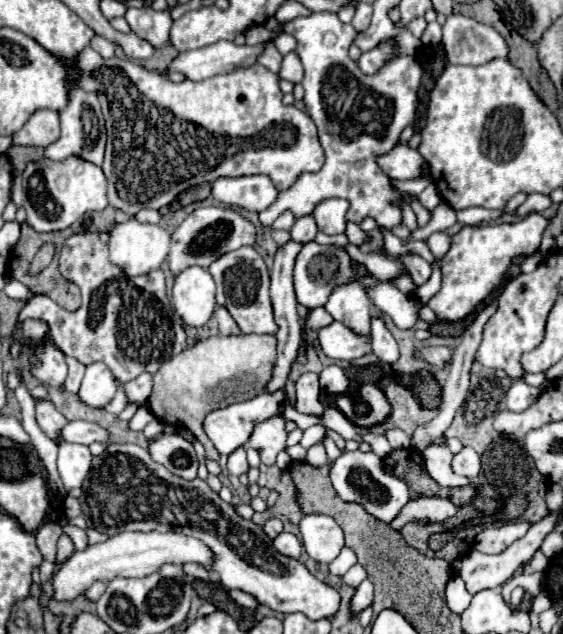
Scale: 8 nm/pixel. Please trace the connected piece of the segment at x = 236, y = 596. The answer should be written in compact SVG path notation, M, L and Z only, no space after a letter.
M230 590L228 594L230 594L230 598L232 598L238 606L242 606L242 608L252 608L252 610L258 608L258 600L256 600L254 596L242 592L242 590Z

